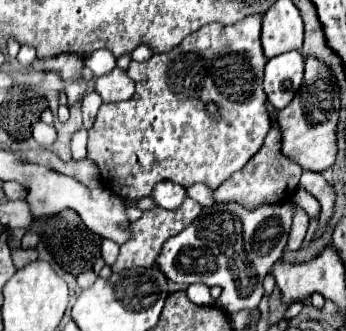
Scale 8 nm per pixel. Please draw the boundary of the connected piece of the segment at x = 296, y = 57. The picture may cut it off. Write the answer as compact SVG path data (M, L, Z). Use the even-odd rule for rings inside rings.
M288 51L268 59L264 71L264 91L268 101L280 111L296 95L304 77L304 57L300 51Z

